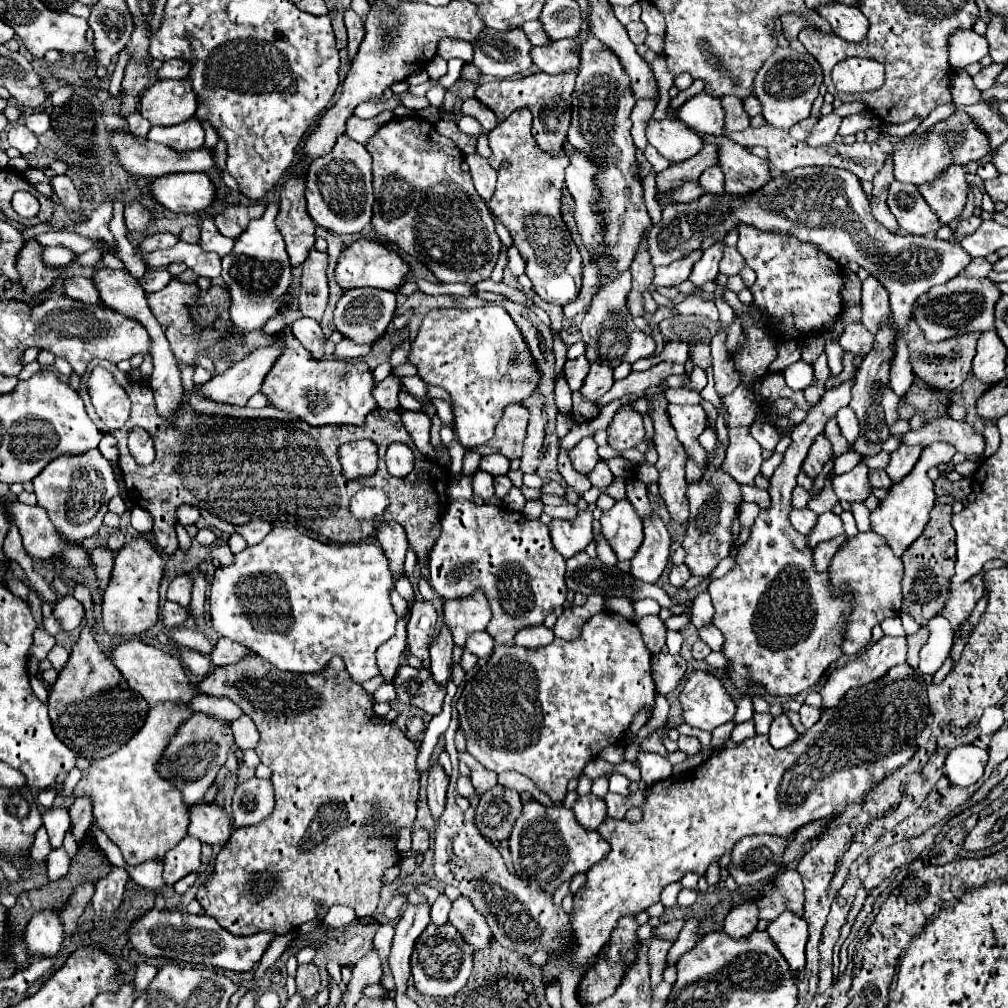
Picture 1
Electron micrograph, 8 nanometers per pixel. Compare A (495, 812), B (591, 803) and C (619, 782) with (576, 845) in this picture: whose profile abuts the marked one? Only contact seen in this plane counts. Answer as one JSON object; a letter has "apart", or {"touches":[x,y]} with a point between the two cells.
{"A":{"touches":[515,822]},"B":{"touches":[580,823]},"C":"apart"}

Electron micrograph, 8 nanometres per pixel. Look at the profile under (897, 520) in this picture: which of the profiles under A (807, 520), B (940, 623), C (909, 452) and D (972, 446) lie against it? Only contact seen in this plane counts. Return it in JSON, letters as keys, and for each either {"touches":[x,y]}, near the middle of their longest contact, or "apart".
{"A":"apart","B":"apart","C":{"touches":[912,467]},"D":{"touches":[944,442]}}

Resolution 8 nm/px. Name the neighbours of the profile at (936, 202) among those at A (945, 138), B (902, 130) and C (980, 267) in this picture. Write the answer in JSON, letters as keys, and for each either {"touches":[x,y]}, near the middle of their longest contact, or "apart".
{"A":{"touches":[942,173]},"B":"apart","C":"apart"}

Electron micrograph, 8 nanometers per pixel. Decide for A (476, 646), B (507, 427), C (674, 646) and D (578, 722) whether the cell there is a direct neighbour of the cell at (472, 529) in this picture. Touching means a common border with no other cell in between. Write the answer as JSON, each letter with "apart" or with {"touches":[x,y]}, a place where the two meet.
{"A":{"touches":[491,636]},"B":"apart","C":"apart","D":{"touches":[504,643]}}

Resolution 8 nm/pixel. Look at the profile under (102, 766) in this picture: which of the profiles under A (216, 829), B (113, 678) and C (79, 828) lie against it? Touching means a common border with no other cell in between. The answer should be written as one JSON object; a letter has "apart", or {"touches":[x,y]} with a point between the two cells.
{"A":{"touches":[188,824]},"B":{"touches":[125,742]},"C":{"touches":[91,806]}}

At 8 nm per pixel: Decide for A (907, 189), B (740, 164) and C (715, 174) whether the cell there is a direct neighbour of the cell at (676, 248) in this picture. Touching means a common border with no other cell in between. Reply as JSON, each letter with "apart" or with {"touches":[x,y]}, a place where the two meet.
{"A":{"touches":[916,234]},"B":{"touches":[747,194]},"C":{"touches":[714,194]}}

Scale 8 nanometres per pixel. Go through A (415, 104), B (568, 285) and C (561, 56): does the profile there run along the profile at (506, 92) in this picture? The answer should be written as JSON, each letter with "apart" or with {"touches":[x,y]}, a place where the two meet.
{"A":"apart","B":{"touches":[531,130]},"C":{"touches":[558,74]}}

